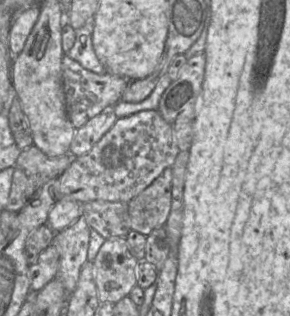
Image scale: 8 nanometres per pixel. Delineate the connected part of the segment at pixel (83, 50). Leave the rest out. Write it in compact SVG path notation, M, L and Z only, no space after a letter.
M94 17L89 18L81 28L75 29L74 45L66 55L85 69L97 74L104 74L106 70L98 60L92 45L93 29Z

